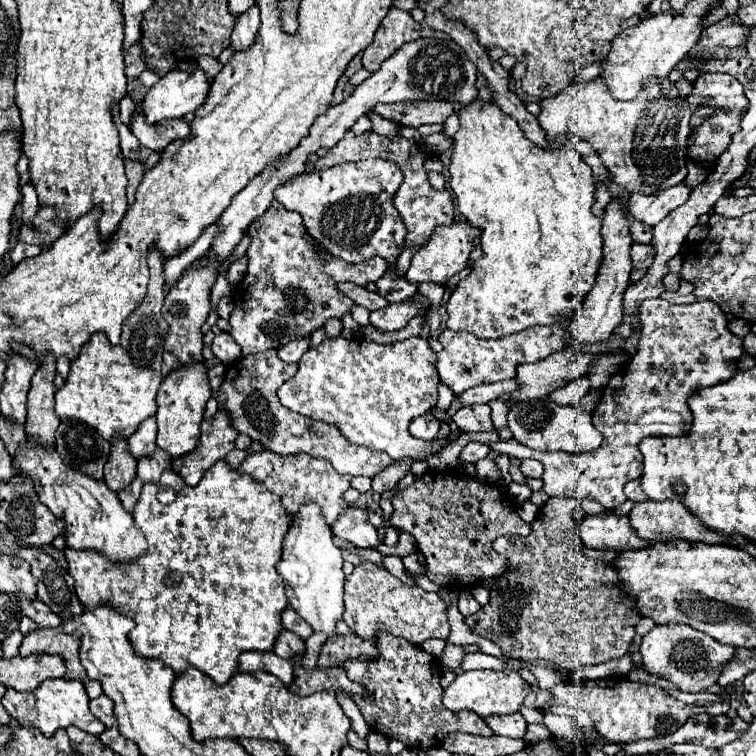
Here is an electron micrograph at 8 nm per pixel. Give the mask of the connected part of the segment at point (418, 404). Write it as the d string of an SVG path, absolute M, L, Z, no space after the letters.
M365 336L325 338L319 346L309 348L301 356L297 374L281 384L277 396L285 408L291 408L293 412L309 416L313 420L337 426L339 432L343 432L343 436L349 438L353 444L367 446L371 450L381 450L395 460L399 458L425 460L427 456L437 454L443 446L439 446L437 442L413 438L409 433L409 424L413 418L425 414L437 404L439 376L435 362L437 358L433 350L421 336L391 344L377 344L373 340L367 342Z

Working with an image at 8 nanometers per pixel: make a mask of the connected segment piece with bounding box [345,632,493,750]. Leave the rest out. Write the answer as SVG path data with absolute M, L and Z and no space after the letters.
M387 632L377 634L377 658L375 660L347 660L345 672L351 680L367 688L367 698L355 696L353 700L361 708L367 724L373 732L387 738L401 740L407 748L425 750L443 742L453 732L467 732L479 736L493 736L493 730L475 712L449 712L441 704L439 686L439 660L419 646L409 644L405 638L397 638Z

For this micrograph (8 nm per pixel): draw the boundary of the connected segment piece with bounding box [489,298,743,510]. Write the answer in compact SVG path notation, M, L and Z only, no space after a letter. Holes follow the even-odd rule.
M653 298L641 304L639 320L643 324L643 338L631 361L631 367L635 368L625 368L609 380L599 406L592 413L593 426L603 434L601 450L577 454L537 452L525 448L515 438L489 444L489 448L497 454L505 454L509 458L535 458L543 462L543 490L549 496L565 496L575 500L593 498L605 508L617 508L627 500L623 494L625 484L641 476L639 442L643 436L683 436L693 420L687 406L689 394L729 380L729 376L737 372L735 360L743 354L741 338L729 332L727 318L715 302L699 300L679 306L663 298ZM655 364L658 364L659 373L655 371Z

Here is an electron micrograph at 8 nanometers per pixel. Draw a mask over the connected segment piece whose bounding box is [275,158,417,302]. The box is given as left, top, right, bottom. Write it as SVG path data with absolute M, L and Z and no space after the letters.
M389 160L343 162L327 170L303 172L289 184L281 184L275 198L293 212L303 216L309 236L315 238L329 254L345 262L361 262L373 256L387 260L389 270L377 280L377 292L387 302L401 302L417 292L417 284L409 284L405 276L397 274L397 258L405 246L407 228L393 206L393 196L403 182L403 172Z

